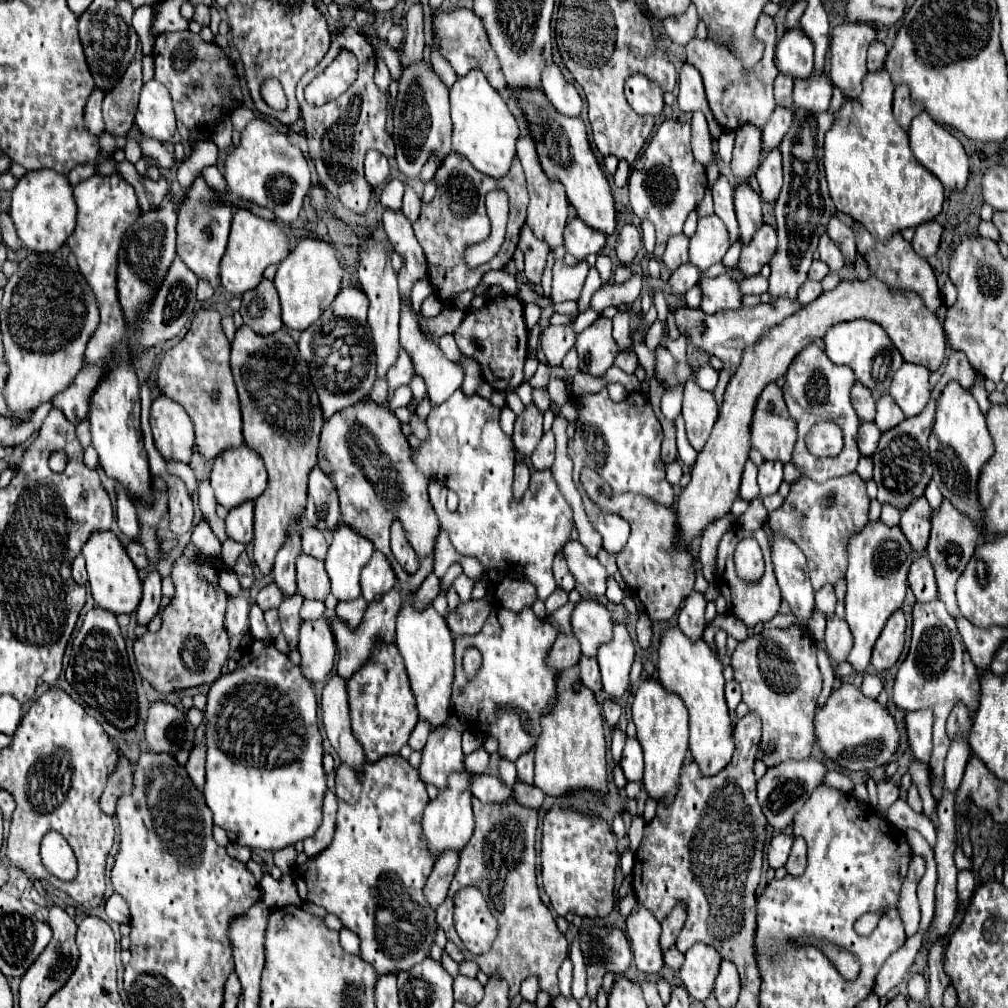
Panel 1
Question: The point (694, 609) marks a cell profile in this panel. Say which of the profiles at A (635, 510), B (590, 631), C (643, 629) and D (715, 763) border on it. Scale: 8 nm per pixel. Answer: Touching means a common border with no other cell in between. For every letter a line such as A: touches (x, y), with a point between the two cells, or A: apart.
A: touches (685, 597)
B: apart
C: apart
D: touches (688, 636)

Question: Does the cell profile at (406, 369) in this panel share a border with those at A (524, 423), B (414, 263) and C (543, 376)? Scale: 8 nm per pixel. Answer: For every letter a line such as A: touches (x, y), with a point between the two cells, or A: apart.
A: apart
B: apart
C: apart

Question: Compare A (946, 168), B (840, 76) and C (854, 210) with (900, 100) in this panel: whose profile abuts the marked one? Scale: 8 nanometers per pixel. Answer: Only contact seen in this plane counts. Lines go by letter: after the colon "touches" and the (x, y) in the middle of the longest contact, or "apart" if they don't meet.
A: touches (913, 119)
B: apart
C: touches (893, 113)

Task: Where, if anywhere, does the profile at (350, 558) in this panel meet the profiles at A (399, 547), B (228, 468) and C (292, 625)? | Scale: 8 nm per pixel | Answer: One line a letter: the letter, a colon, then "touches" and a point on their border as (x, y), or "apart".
A: apart
B: apart
C: apart

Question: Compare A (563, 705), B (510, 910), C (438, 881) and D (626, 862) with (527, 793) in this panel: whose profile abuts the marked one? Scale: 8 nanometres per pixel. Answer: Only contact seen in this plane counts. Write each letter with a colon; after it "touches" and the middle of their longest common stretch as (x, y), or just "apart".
A: touches (539, 788)
B: touches (522, 804)
C: apart
D: apart

